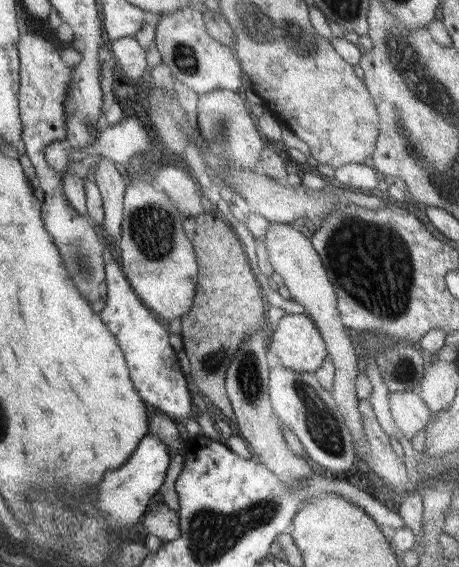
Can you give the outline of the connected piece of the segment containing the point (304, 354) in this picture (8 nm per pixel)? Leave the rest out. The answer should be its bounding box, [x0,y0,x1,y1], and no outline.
[268,313,328,374]

